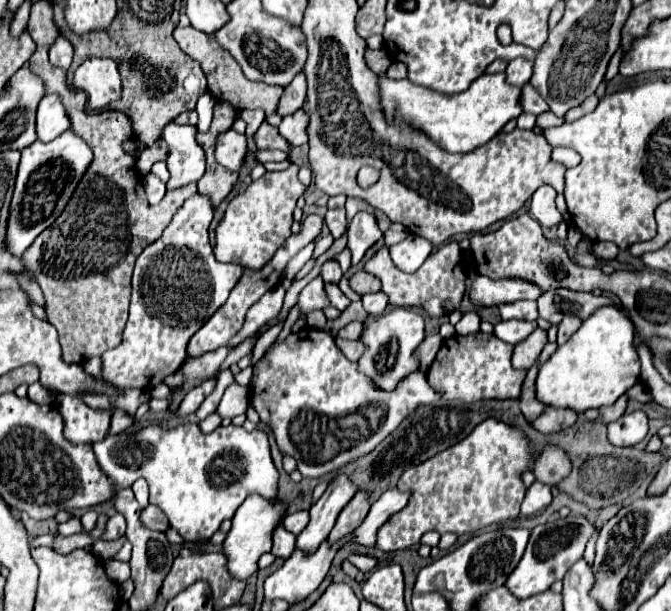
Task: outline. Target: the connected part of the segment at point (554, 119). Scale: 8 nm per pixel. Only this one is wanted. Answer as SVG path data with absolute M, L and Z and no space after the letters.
M547 111L543 114L540 114L537 117L536 125L539 125L539 127L546 129L549 127L555 127L562 125L564 123L563 117L557 117L555 114L553 114L551 111Z

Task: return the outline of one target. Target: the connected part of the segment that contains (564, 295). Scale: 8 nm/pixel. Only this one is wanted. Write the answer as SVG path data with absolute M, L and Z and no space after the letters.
M555 289L555 291L545 291L537 299L539 307L539 317L559 323L565 315L579 315L581 319L587 319L589 313L593 313L597 307L603 305L613 305L611 299L607 297L595 297L593 293L583 293L583 291L571 291L571 289Z

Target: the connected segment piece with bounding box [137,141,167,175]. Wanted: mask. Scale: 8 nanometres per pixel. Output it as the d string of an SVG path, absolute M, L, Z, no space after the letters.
M161 141L161 145L151 145L151 147L147 147L147 149L139 155L139 159L137 159L137 169L139 169L141 175L147 175L147 173L151 171L151 165L153 165L155 161L165 161L165 159L167 159L167 147L165 147L165 143Z

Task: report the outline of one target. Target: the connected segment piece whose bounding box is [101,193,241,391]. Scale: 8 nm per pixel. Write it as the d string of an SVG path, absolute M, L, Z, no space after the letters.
M199 193L193 195L175 213L171 225L163 231L163 235L137 257L133 273L133 297L131 297L129 321L123 331L123 341L119 347L109 349L107 353L101 355L103 361L101 377L105 381L113 383L119 389L151 391L153 387L163 383L167 375L173 375L187 361L189 339L227 301L233 285L241 277L241 265L221 263L213 257L213 247L209 243L211 219L213 219L213 207L209 199Z

